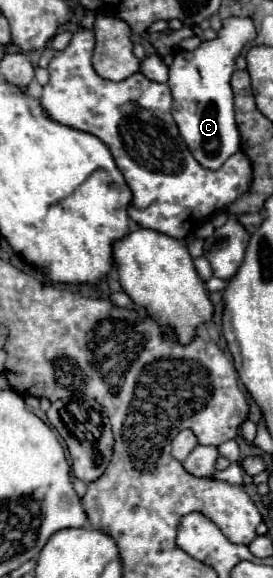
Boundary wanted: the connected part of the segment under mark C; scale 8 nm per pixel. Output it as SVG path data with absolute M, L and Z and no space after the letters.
M228 19L224 21L216 39L202 43L190 53L176 53L176 59L170 67L168 87L174 97L174 121L178 123L180 135L190 153L206 169L220 169L230 155L240 151L240 133L234 123L230 77L234 73L234 59L238 57L242 45L254 37L256 29L250 19Z

